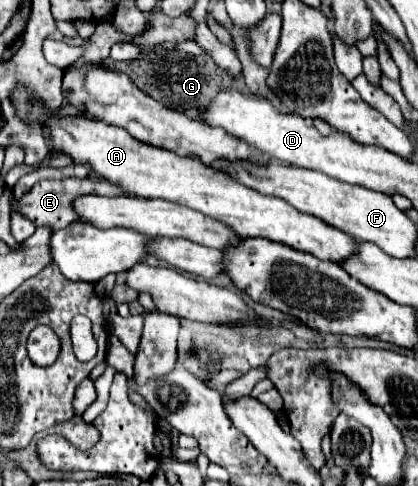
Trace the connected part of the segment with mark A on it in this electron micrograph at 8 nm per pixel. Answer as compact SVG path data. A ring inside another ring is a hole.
M49 115L43 131L51 135L59 153L69 155L75 163L91 165L93 173L107 179L109 183L121 185L135 197L165 199L191 207L223 221L225 225L231 225L231 229L235 229L245 239L263 237L283 243L291 249L311 253L323 261L333 261L341 265L357 253L355 237L327 225L319 217L301 213L283 199L261 195L259 191L245 187L231 175L221 173L213 167L205 167L195 157L179 157L175 153L167 153L167 149L143 145L141 141L135 141L125 129L111 127L103 121L89 121L85 117L57 119L55 115Z

